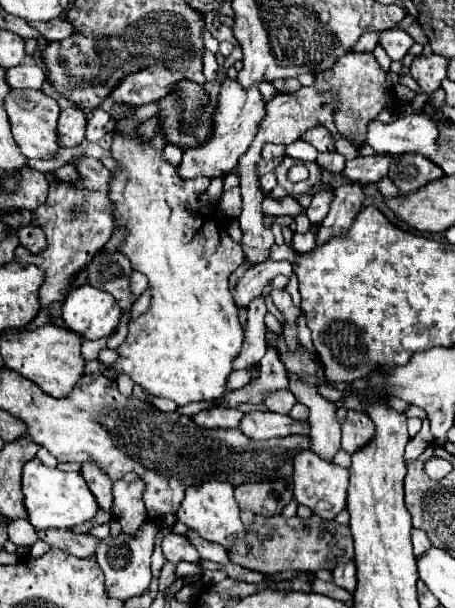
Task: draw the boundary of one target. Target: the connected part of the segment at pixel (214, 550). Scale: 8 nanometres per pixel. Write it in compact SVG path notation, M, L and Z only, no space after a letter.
M190 529L190 531L188 531L188 537L190 537L190 541L194 543L194 547L198 549L198 553L200 553L200 557L202 557L202 559L216 561L216 563L222 563L222 565L230 563L228 555L226 555L226 549L224 549L222 545L202 539L202 537L200 537L200 535L198 535L194 529Z

